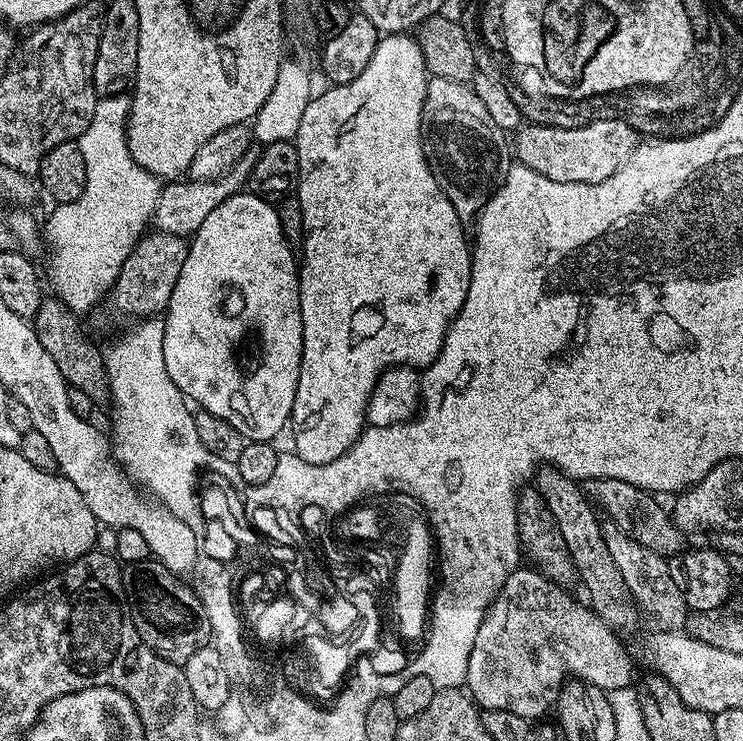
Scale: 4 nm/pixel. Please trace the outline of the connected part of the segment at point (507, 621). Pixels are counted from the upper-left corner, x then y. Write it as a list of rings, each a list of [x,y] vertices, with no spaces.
[[[521,566],[506,578],[506,582],[501,586],[500,593],[492,600],[492,605],[488,607],[484,614],[482,626],[478,626],[478,638],[474,638],[474,646],[470,650],[470,662],[468,663],[468,679],[466,681],[467,691],[470,693],[473,701],[481,709],[490,710],[510,710],[510,714],[518,714],[526,717],[530,722],[535,721],[535,716],[544,716],[553,711],[556,703],[556,696],[560,693],[560,688],[569,678],[585,680],[587,684],[598,686],[602,691],[612,693],[619,688],[629,687],[632,681],[632,656],[626,649],[620,645],[621,637],[613,630],[608,623],[598,613],[593,612],[587,603],[579,604],[576,600],[571,600],[567,596],[565,589],[559,584],[552,583],[539,572],[535,567]]]

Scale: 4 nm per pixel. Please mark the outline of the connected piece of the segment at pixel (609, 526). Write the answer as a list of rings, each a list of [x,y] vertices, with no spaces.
[[[611,522],[601,523],[600,529],[606,542],[606,550],[610,550],[610,558],[614,558],[614,566],[622,574],[622,582],[626,582],[628,593],[645,613],[649,612],[660,623],[664,630],[680,630],[685,627],[684,618],[690,609],[684,605],[682,590],[678,590],[678,582],[670,578],[670,566],[663,556],[654,554],[654,550],[646,550],[646,546],[638,546],[634,538],[630,538],[618,526]]]

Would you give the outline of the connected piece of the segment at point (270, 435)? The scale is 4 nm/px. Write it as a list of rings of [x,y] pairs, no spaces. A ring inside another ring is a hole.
[[[250,190],[235,192],[222,206],[217,206],[198,230],[192,233],[186,254],[186,266],[182,266],[182,274],[178,274],[178,282],[174,282],[174,294],[170,294],[170,302],[163,313],[164,341],[162,354],[166,358],[166,374],[174,378],[174,386],[178,386],[185,398],[197,409],[212,412],[222,422],[226,422],[238,435],[248,442],[272,442],[280,431],[289,427],[294,406],[294,394],[298,390],[298,374],[302,362],[302,310],[300,309],[300,274],[298,256],[293,245],[282,234],[282,222],[278,222],[275,207],[265,197],[256,196]]]

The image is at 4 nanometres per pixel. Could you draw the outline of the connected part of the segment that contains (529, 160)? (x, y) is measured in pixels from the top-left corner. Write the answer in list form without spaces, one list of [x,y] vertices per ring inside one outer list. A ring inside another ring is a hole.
[[[605,118],[589,119],[581,123],[579,128],[559,128],[528,122],[515,133],[514,139],[515,159],[530,166],[530,170],[554,182],[570,182],[574,186],[595,186],[598,182],[608,180],[614,174],[614,170],[626,164],[637,146],[638,133],[622,119]]]

